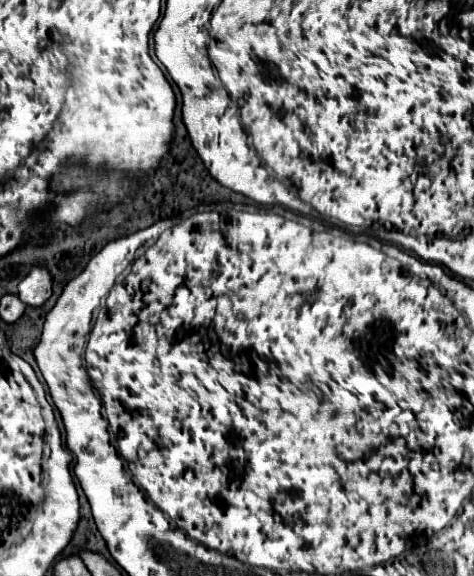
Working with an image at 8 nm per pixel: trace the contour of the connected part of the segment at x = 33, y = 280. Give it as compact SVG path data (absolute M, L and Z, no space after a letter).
M33 268L19 284L19 298L27 306L41 306L51 296L51 276L45 268Z

